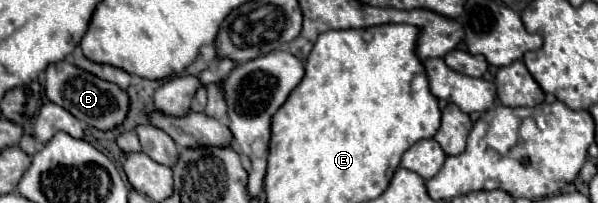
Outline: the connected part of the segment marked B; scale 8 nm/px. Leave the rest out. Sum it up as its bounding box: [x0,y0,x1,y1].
[45,62,129,130]

